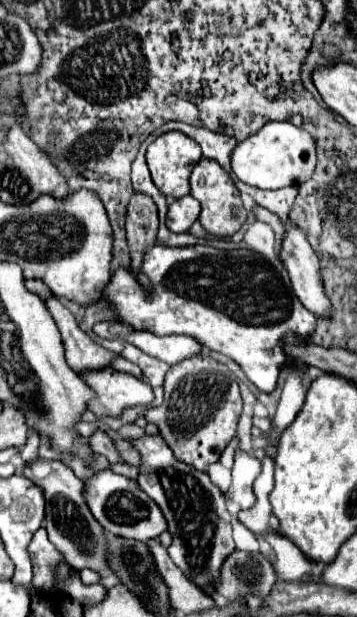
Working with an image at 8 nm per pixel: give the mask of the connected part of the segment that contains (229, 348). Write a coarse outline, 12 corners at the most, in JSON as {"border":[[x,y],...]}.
{"border":[[148,248],[104,296],[120,338],[204,348],[272,394],[284,338],[316,328],[278,258]]}

